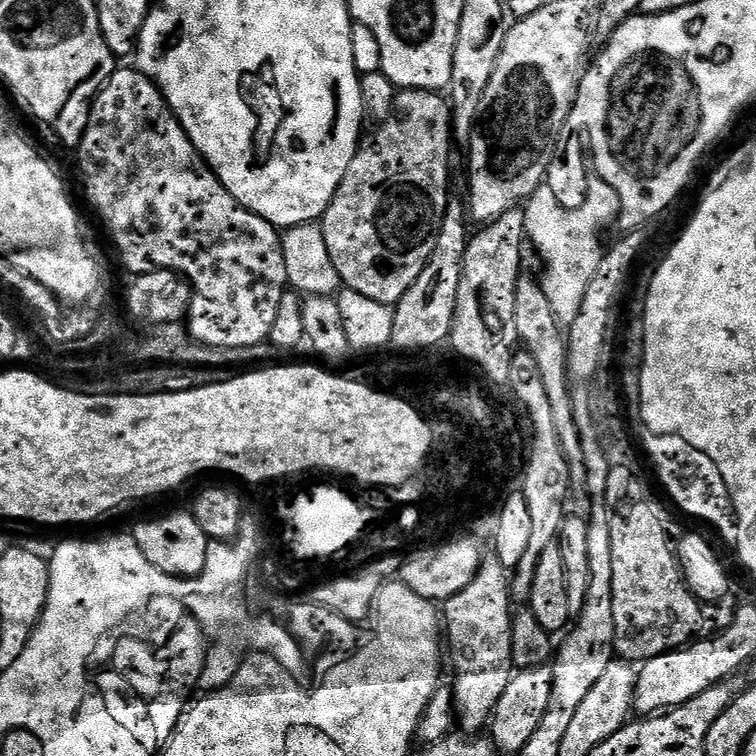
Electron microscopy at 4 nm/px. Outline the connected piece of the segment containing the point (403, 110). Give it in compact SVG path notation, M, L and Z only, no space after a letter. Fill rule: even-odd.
M405 88L397 91L392 113L379 125L377 132L363 137L346 169L346 178L338 186L330 206L323 214L322 227L330 262L338 270L344 288L358 290L374 302L395 306L418 282L428 260L438 246L442 218L448 209L448 155L454 145L452 105L440 92Z

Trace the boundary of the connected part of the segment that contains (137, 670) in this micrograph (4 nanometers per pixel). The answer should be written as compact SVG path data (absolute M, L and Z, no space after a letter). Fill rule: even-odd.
M184 624L182 633L174 634L170 646L166 653L155 653L151 648L136 644L136 642L118 642L110 654L104 658L104 664L110 672L114 672L118 678L122 678L128 687L134 692L143 694L150 698L152 704L152 716L154 726L158 730L160 738L166 738L170 728L176 722L176 714L180 710L180 704L194 682L194 678L200 672L200 662L202 661L202 640L196 624ZM166 666L169 666L166 668Z

